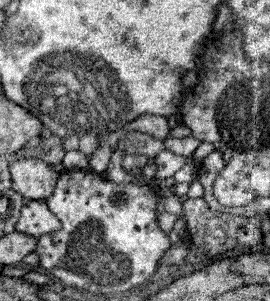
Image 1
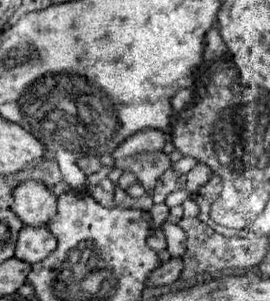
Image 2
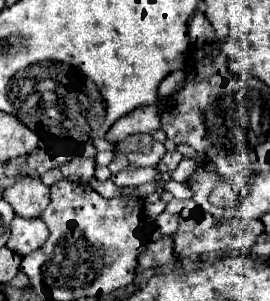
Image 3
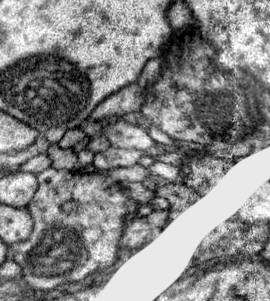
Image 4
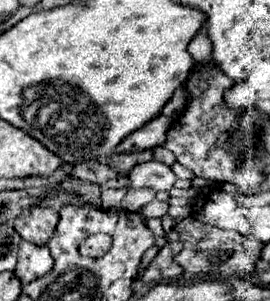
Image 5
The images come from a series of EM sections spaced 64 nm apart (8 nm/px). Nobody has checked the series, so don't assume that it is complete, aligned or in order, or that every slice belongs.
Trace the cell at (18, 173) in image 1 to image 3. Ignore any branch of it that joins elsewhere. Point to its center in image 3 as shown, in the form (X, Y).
(29, 197)

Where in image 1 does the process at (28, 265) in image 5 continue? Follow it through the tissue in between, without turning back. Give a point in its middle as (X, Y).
(37, 220)

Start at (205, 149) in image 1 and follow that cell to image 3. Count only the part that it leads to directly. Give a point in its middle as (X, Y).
(188, 167)

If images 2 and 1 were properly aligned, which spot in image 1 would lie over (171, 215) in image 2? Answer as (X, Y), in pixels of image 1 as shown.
(176, 194)

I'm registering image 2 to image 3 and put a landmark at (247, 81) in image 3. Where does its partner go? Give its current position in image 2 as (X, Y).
(257, 97)

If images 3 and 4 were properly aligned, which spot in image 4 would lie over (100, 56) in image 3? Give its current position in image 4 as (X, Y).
(89, 41)

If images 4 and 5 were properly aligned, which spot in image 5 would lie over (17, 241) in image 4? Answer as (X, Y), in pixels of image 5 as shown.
(34, 275)

